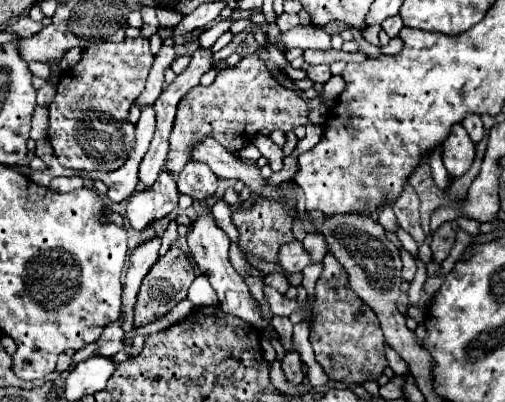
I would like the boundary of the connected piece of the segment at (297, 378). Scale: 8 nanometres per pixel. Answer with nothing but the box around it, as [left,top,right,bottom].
[283,350,305,384]

